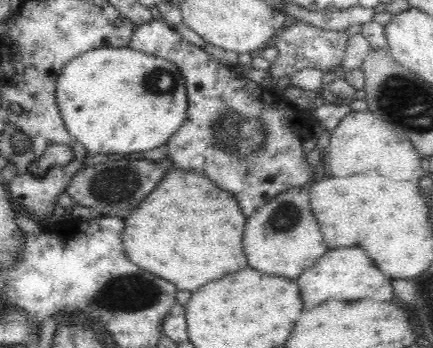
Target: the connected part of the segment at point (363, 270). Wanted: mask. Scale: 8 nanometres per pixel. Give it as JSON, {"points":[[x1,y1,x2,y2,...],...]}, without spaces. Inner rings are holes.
{"points":[[358,247,348,249,332,249,315,262,312,267,304,270,296,279,300,290,300,299,304,301,304,309,312,309,318,303,328,299,338,301,354,301,354,299,374,299,374,301,390,301,392,299,392,279,372,265,366,253]]}

